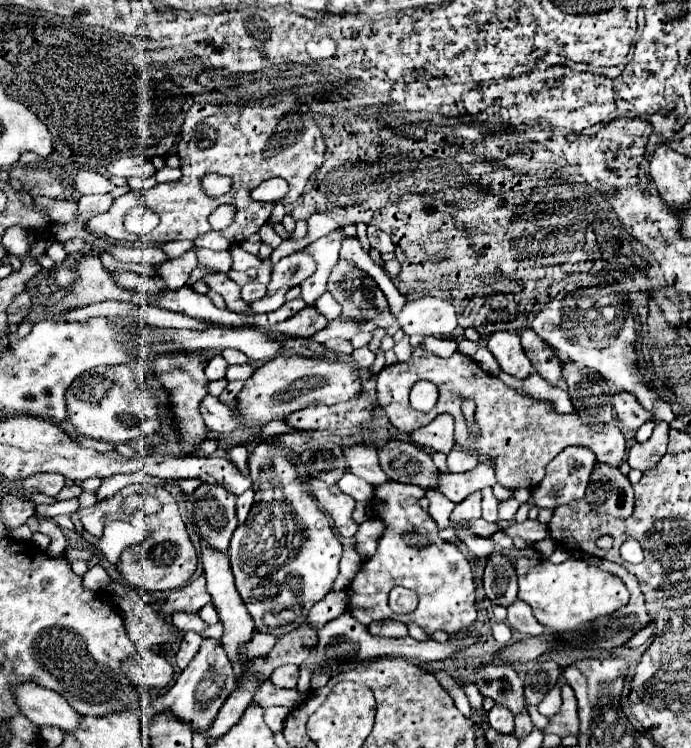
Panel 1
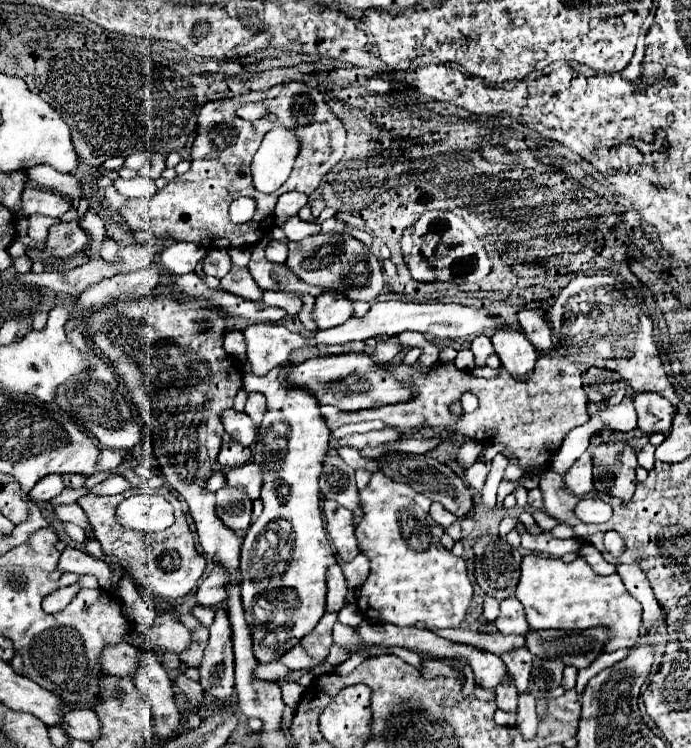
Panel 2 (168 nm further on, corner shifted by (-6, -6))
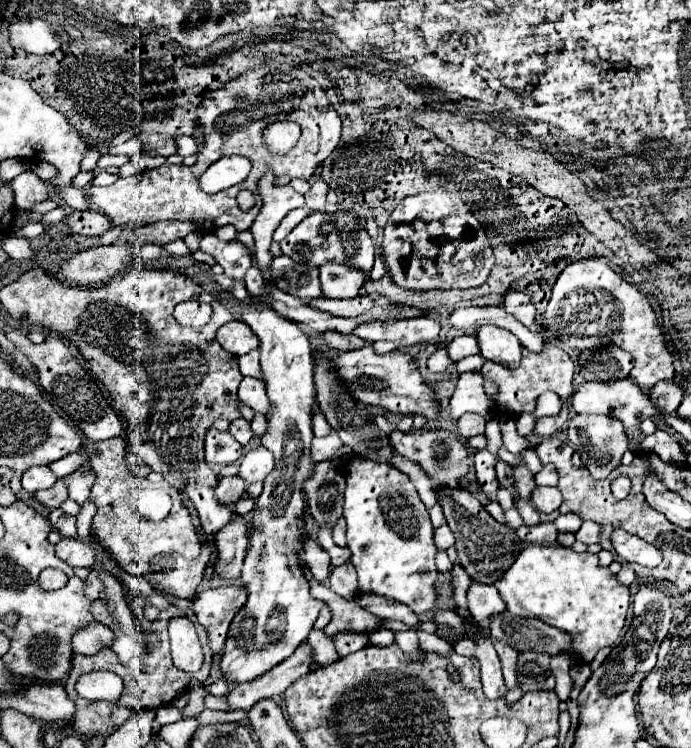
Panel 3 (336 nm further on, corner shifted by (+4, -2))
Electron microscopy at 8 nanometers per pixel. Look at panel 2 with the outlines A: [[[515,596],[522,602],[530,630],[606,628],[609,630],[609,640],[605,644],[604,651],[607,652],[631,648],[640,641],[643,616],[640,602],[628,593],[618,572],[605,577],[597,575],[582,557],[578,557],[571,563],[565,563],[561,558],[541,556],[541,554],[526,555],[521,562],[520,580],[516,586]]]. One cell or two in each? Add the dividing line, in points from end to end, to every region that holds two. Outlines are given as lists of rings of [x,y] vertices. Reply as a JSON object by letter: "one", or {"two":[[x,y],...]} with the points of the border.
{"A":"one"}

